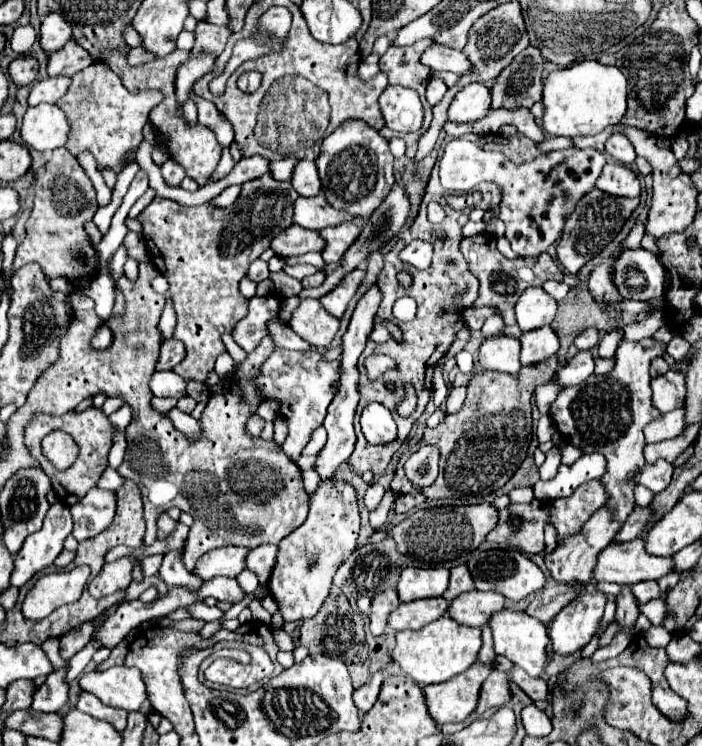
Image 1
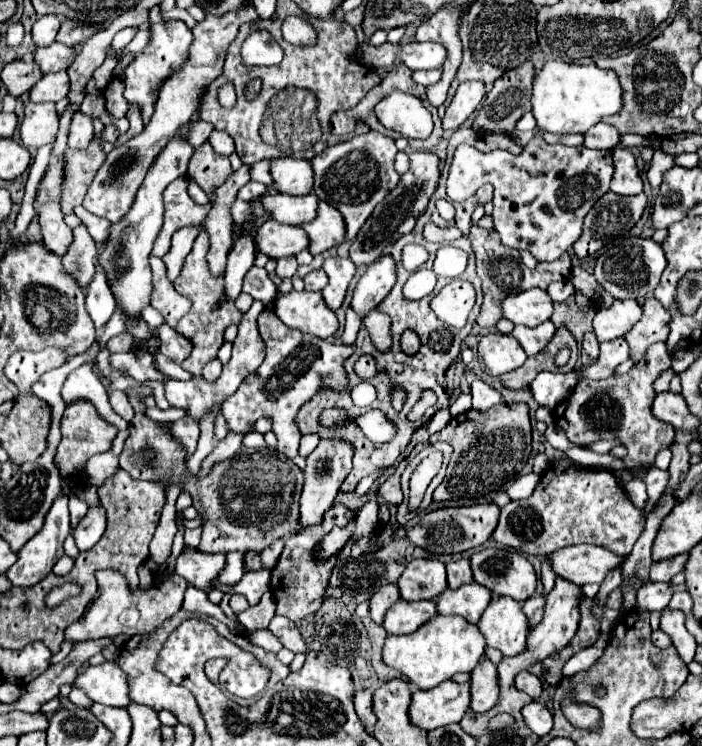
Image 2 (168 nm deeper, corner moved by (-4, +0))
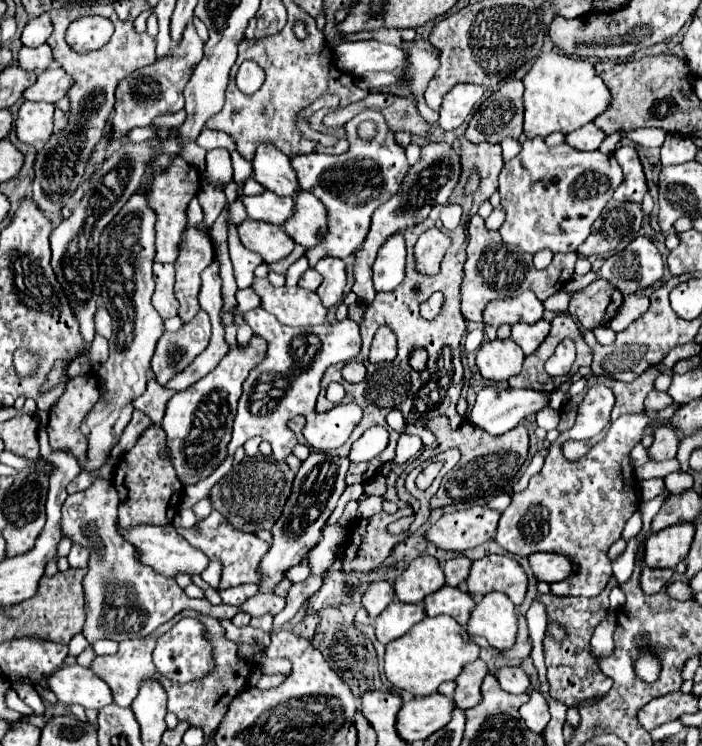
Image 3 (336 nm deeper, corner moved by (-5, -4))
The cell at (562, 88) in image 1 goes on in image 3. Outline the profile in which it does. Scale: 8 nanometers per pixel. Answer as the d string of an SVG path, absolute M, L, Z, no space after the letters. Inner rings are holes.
M544 52L536 58L528 74L522 78L524 90L524 136L546 138L552 132L568 134L600 116L610 94L602 78L588 60L574 60L558 52Z

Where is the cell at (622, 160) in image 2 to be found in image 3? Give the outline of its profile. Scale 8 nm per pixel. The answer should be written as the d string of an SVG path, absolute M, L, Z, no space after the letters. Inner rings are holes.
M622 146L620 150L614 152L614 158L618 160L618 164L624 170L624 182L614 192L614 198L622 200L622 202L640 204L648 192L648 186L646 186L644 170L642 170L642 164L640 164L636 150L632 146Z

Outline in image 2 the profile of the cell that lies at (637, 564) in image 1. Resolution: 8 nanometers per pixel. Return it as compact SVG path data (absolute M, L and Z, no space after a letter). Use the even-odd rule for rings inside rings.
M577 544L561 548L547 556L553 562L557 576L563 576L575 584L601 584L603 578L625 562L625 556L595 544Z

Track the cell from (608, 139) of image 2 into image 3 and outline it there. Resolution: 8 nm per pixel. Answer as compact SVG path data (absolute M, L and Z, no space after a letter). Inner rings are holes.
M592 122L582 126L580 130L574 130L572 134L566 134L566 144L570 144L576 150L596 150L602 140L604 132L596 128Z

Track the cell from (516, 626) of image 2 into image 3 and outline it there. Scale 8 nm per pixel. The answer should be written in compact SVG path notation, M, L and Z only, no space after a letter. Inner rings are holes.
M490 592L472 610L468 634L484 636L492 648L506 650L514 644L518 632L516 606L506 594Z

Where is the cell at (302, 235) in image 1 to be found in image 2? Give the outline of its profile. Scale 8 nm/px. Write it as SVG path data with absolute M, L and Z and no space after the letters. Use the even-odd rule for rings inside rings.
M275 220L265 222L257 234L257 250L267 254L269 258L285 258L295 256L309 246L307 232L301 226L287 226Z

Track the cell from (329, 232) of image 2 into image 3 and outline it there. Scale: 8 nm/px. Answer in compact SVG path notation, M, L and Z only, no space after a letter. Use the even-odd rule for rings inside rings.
M298 190L294 200L296 200L296 210L292 218L288 218L288 222L282 224L282 228L296 244L312 248L326 234L328 226L326 208L312 192L306 190Z

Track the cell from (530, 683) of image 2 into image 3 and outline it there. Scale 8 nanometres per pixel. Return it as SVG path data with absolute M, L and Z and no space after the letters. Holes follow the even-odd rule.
M498 666L494 674L500 682L500 688L510 694L524 694L530 688L530 680L520 666Z

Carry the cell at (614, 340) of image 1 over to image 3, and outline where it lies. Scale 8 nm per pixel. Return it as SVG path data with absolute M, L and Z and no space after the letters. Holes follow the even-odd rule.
M630 294L628 298L624 298L624 304L620 306L618 314L608 322L608 326L614 332L622 332L624 328L628 328L636 318L640 318L646 310L648 310L648 296L644 294Z

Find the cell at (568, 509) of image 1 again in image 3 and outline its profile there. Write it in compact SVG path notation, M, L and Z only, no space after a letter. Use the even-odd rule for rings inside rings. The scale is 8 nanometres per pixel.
M590 386L586 396L582 398L582 402L578 404L578 416L576 416L574 426L568 432L562 432L550 444L546 462L544 462L542 470L530 478L528 488L512 496L512 504L502 512L502 518L500 518L500 524L496 530L496 538L494 538L510 554L556 552L556 554L568 556L574 564L574 574L570 574L570 578L561 582L550 584L550 594L554 594L554 596L592 598L604 590L608 578L612 576L608 548L620 538L626 520L638 510L638 492L636 492L634 466L630 464L630 450L636 444L640 444L644 426L650 422L650 416L646 412L624 414L616 422L610 422L604 440L600 440L596 446L592 446L592 450L584 458L570 462L562 456L562 450L560 450L562 442L566 442L566 440L588 440L594 436L594 420L600 420L598 416L592 416L594 414L592 398L596 398L596 396L600 396L600 394L596 394L594 386Z

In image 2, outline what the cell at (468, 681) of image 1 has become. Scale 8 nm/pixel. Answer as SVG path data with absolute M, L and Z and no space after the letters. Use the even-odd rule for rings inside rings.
M455 680L451 682L443 682L443 686L435 686L435 690L417 690L413 694L413 702L411 702L411 722L415 726L421 726L425 730L435 730L447 724L455 724L461 722L463 714L469 710L471 704L471 684L459 684Z

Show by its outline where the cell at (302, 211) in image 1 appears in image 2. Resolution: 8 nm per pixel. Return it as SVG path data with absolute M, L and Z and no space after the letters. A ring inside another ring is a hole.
M275 194L275 196L267 196L261 200L265 210L277 220L277 222L285 222L291 220L287 224L291 226L301 226L307 222L315 220L317 214L317 196L315 194L307 194L307 196L289 196L289 194Z

